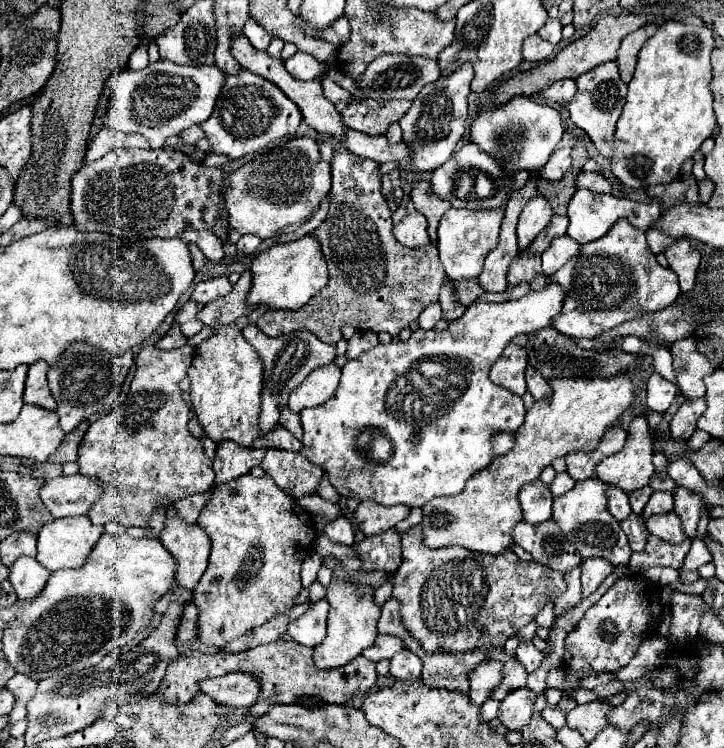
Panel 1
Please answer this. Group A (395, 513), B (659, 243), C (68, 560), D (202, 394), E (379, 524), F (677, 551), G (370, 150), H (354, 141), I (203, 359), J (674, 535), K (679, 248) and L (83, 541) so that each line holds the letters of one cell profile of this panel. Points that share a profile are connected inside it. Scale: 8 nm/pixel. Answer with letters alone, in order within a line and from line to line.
A E
B
C L
D I
F
G H
J
K

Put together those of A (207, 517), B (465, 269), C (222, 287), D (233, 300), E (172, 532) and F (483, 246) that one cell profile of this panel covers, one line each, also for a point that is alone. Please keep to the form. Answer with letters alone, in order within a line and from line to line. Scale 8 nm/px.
A
B F
C
D
E

